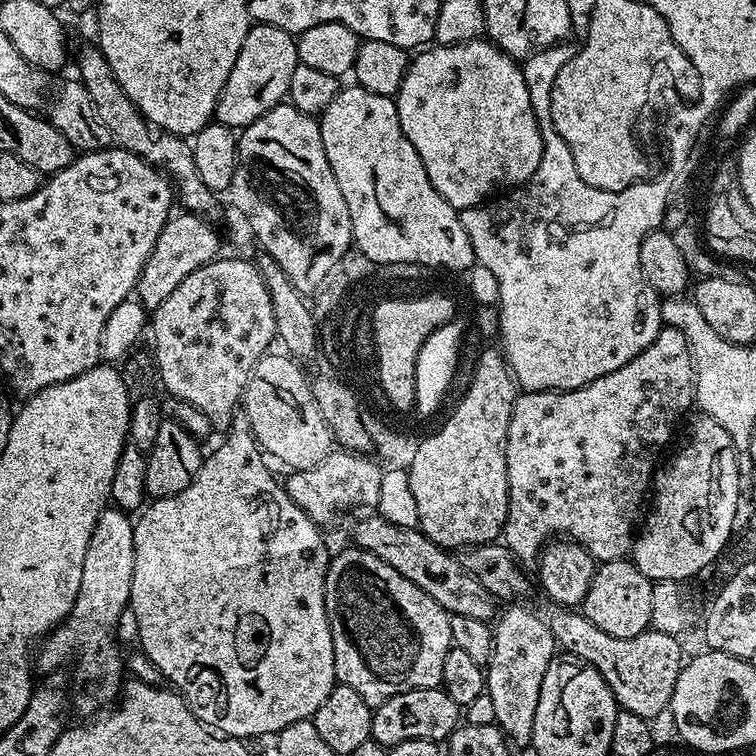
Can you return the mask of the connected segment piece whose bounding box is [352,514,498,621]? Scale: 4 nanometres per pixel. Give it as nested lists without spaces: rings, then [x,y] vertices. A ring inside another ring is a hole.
[[[375,514],[361,516],[364,517],[352,528],[355,547],[382,558],[386,566],[394,566],[402,578],[410,578],[418,590],[426,590],[426,594],[430,594],[430,598],[434,598],[434,602],[438,602],[438,606],[451,615],[466,614],[470,618],[487,621],[497,615],[497,601],[485,590],[482,582],[478,582],[478,578],[471,576],[460,565],[459,559],[449,549],[430,542],[430,538],[426,538],[419,528],[394,526]]]

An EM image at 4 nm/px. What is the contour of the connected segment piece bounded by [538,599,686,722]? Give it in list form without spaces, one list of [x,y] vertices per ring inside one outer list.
[[[545,599],[543,603],[544,605],[538,608],[538,614],[546,622],[557,645],[567,655],[576,656],[590,666],[594,666],[594,670],[598,670],[598,674],[602,674],[602,678],[610,686],[610,690],[616,696],[617,705],[623,711],[638,714],[643,720],[649,722],[655,721],[655,716],[660,716],[663,712],[665,715],[669,711],[674,686],[678,682],[678,674],[686,660],[686,656],[680,653],[678,642],[680,640],[675,635],[649,630],[642,634],[634,634],[634,638],[614,638],[610,634],[606,634],[606,630],[598,630],[598,626],[594,626],[594,622],[590,622],[590,618],[586,618],[583,611],[563,608],[549,599]]]

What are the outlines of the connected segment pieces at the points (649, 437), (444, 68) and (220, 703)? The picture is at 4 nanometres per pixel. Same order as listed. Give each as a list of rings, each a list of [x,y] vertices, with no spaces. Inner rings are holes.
[[[661,327],[658,338],[642,350],[626,366],[598,378],[581,388],[570,388],[554,392],[526,392],[521,391],[516,397],[512,413],[510,414],[510,426],[506,434],[506,478],[508,479],[508,513],[502,533],[502,543],[512,551],[513,556],[521,562],[535,561],[539,557],[545,544],[549,543],[557,534],[563,534],[567,539],[581,544],[586,551],[598,562],[606,560],[622,560],[631,553],[634,543],[634,533],[638,528],[636,515],[640,512],[640,503],[645,503],[652,486],[652,477],[658,471],[661,463],[660,451],[672,440],[672,431],[676,428],[676,419],[694,404],[694,381],[692,379],[692,355],[686,342],[686,334],[682,330]]]
[[[487,38],[461,44],[436,44],[415,55],[394,99],[402,130],[414,150],[418,150],[418,158],[422,158],[422,166],[426,166],[426,174],[438,194],[459,210],[475,208],[501,190],[525,184],[530,174],[538,170],[538,162],[542,162],[544,143],[530,106],[523,67]]]
[[[237,415],[232,421],[231,431],[221,440],[224,441],[212,453],[209,451],[205,455],[204,465],[198,470],[194,482],[186,486],[186,490],[173,496],[153,499],[139,513],[140,520],[138,516],[134,524],[136,553],[134,578],[130,586],[130,616],[136,619],[136,632],[140,635],[139,651],[149,656],[163,679],[179,692],[180,697],[188,703],[190,711],[202,723],[228,738],[271,737],[294,722],[311,720],[318,706],[326,702],[330,690],[338,683],[334,670],[334,642],[326,614],[326,570],[330,551],[324,545],[324,536],[320,533],[323,531],[296,505],[283,483],[279,479],[276,481],[275,474],[268,469],[269,461],[262,451],[262,445],[249,431],[247,415]]]

